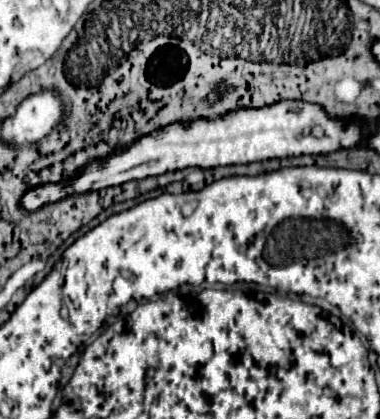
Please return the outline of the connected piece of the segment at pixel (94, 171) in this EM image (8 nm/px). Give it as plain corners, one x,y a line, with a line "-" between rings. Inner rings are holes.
283,101
279,105
271,105
267,109
239,109
239,113
227,113
227,117
219,119
199,119
193,121
191,125
169,125
167,129
159,129
159,133
145,135
137,139
133,145
129,145
125,151
113,153
111,157
103,161
95,161
87,165
77,179
63,181
59,185
41,185
39,189
31,189
29,193
23,195
23,209
35,211
51,201
59,201
65,195
73,193
85,193
85,191
95,191
111,185
121,185
131,179
145,179
151,175
163,175
167,171
175,169
187,169
187,167
221,167
221,165
241,165
241,163
253,163
253,161
267,161
267,159
277,159
277,157
295,157
295,155
305,155
305,153
319,153
327,155
331,151
337,151
341,147
355,147
361,141
361,129
359,123
341,123
333,121
325,115
325,111
317,105
305,103
305,101
-
317,125
317,133
311,133
311,129

